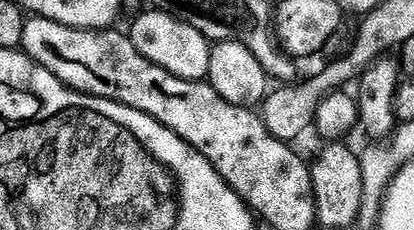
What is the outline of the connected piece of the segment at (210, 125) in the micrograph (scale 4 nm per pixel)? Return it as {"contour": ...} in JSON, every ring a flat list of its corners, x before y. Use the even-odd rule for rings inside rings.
{"contour":[[32,17,25,22,21,44,25,55,42,69,54,73,58,81,73,91,138,109,170,129,206,157,244,203,252,199,248,191,252,191,256,179,268,179,268,187,256,187,256,191,268,195,268,191,272,191,272,171,288,171,293,148,284,141,272,143,268,155,264,155,264,151,252,151,252,155,256,155,256,159,252,159,256,171,248,171,248,113,253,108,230,105,218,97,207,81,179,79,174,73,166,73,166,69,142,57,127,34,119,35,116,29,84,31,81,27,67,27,58,21]]}

